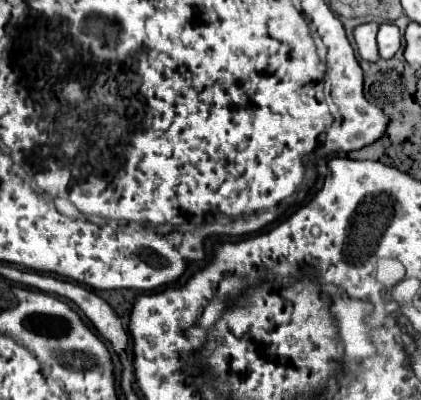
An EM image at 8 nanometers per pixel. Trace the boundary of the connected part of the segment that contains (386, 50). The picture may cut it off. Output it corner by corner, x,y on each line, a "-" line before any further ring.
383,23
379,25
379,33
377,33
377,47
379,47
379,55
381,59
391,59
397,49
399,49
399,29
393,23

